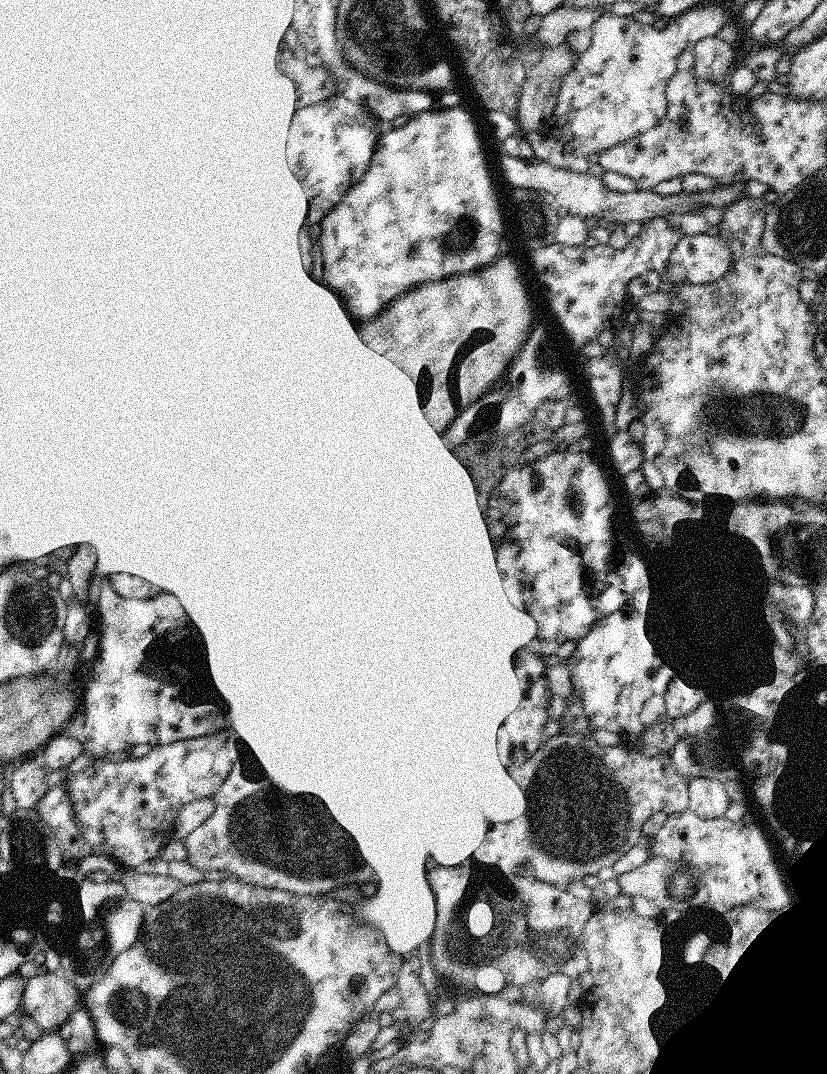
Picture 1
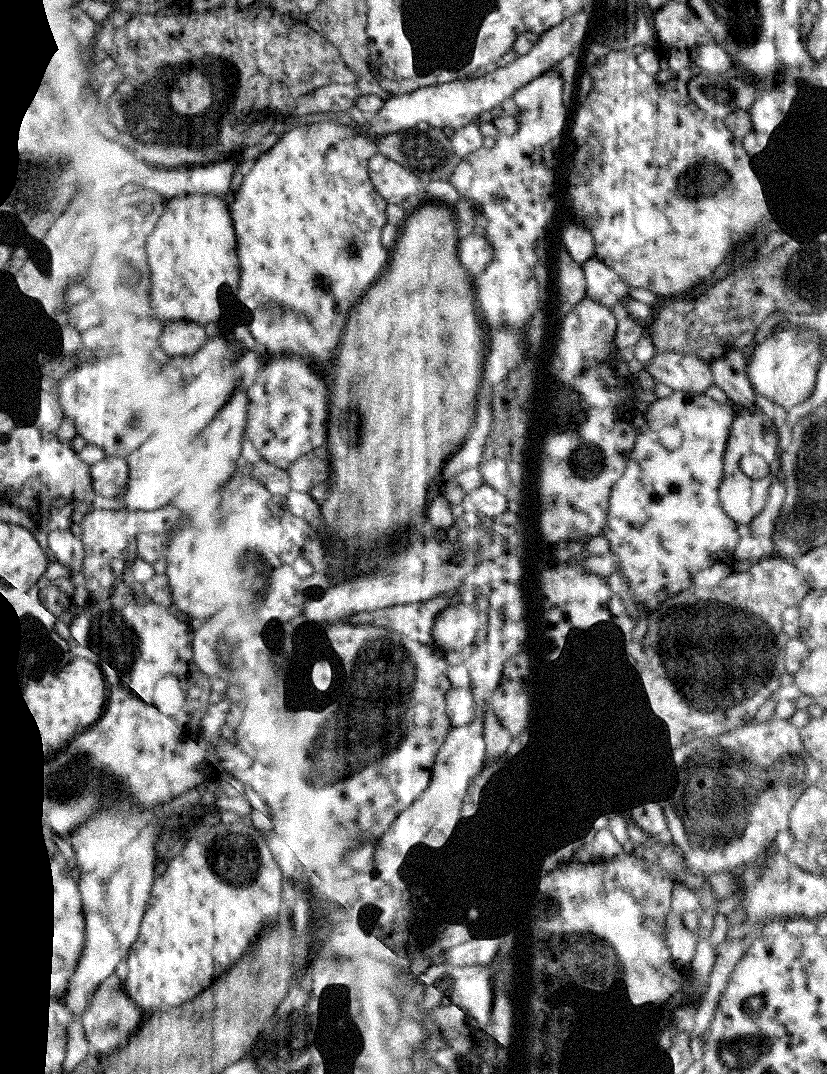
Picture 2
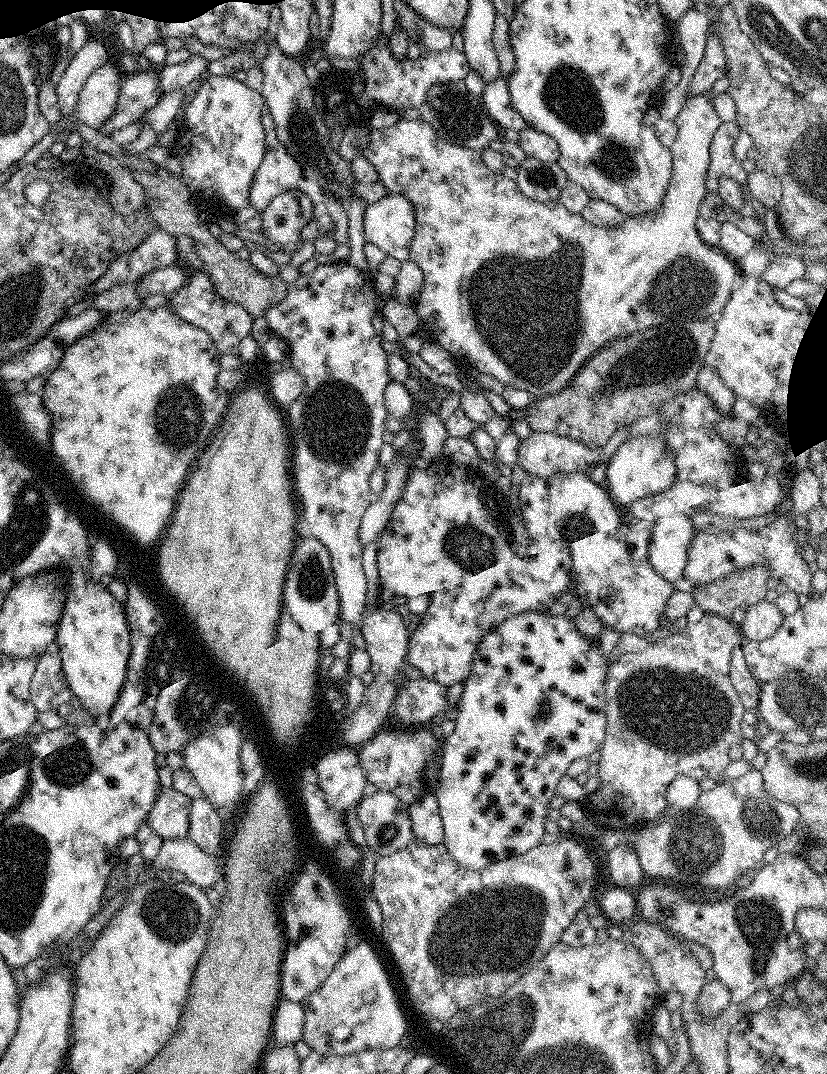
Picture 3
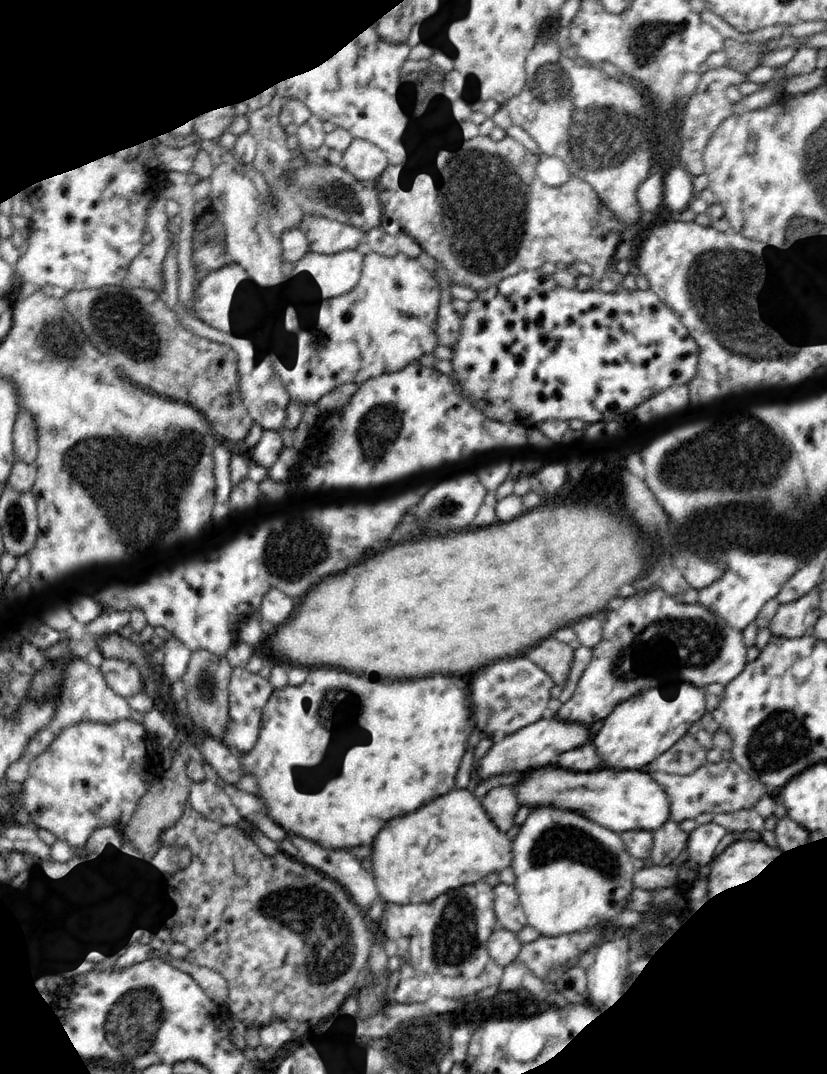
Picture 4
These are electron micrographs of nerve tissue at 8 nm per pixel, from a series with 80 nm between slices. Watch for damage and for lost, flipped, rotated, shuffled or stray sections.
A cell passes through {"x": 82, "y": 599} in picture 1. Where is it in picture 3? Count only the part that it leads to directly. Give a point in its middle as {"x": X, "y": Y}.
{"x": 170, "y": 816}

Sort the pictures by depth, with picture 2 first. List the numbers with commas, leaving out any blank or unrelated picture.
2, 1, 4, 3

